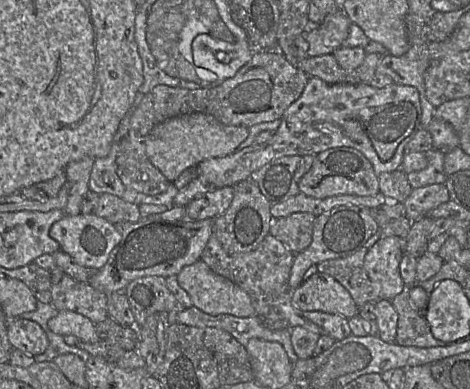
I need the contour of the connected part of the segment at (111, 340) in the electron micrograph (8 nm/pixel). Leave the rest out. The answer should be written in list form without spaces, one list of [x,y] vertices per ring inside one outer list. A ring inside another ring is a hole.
[[[111,317],[95,323],[99,337],[96,343],[78,340],[77,348],[87,351],[91,356],[102,357],[110,363],[116,361],[128,351],[136,350],[138,344],[138,329],[122,326]]]

